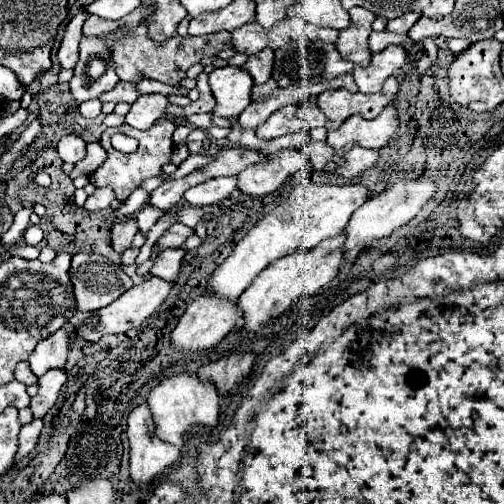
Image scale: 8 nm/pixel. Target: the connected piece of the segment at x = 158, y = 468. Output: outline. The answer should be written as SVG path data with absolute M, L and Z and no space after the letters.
M146 401L130 411L126 433L130 441L130 477L134 483L154 481L180 457L178 447L156 437L154 417Z

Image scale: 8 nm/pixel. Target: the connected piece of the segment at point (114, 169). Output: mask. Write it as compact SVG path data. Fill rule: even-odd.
M162 117L158 119L158 123L154 123L154 127L146 129L146 131L138 131L138 129L130 129L126 123L120 125L120 127L110 127L102 133L102 139L100 139L100 145L106 149L108 153L108 159L102 163L102 167L98 167L98 171L94 171L94 175L90 175L90 181L94 187L112 187L114 193L116 193L116 199L118 201L126 201L126 197L148 177L156 177L160 171L162 171L162 165L170 163L170 155L172 155L172 133L174 133L176 125ZM114 133L124 133L124 135L130 135L134 139L138 139L138 151L136 153L120 153L116 151L112 145L110 145L110 137Z

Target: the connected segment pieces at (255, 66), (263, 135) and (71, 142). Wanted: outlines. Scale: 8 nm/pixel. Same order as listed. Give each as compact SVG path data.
M264 49L258 55L248 57L244 69L252 75L254 83L266 83L272 75L272 61L274 61L274 51L272 49Z
M286 105L278 111L274 111L258 129L256 129L256 137L258 139L276 139L280 135L288 135L288 133L298 133L302 129L306 129L306 123L302 119L298 119L298 107L296 105Z
M64 135L58 141L56 151L64 163L78 163L86 155L86 141L76 135Z

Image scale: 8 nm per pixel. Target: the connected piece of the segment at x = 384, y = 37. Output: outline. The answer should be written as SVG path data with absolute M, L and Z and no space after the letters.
M374 31L371 33L368 39L369 48L372 54L376 54L390 43L406 43L406 35L399 35L388 31Z

